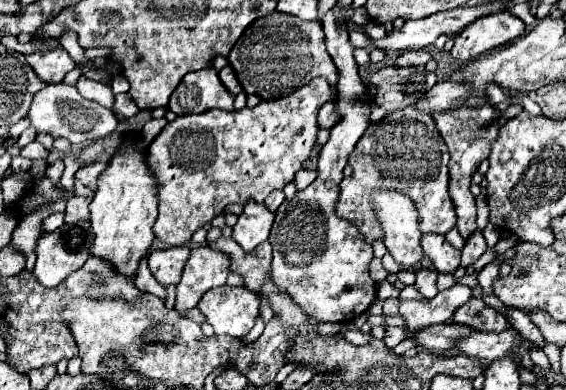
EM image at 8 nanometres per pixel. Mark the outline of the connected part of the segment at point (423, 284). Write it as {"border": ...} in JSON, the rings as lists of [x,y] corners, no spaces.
{"border":[[[422,267],[422,269],[418,271],[418,279],[416,279],[414,287],[418,289],[418,293],[420,293],[422,297],[432,299],[432,297],[438,293],[438,289],[436,289],[436,275],[438,275],[436,269],[424,269],[424,267]]]}

